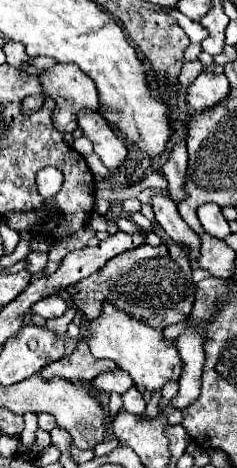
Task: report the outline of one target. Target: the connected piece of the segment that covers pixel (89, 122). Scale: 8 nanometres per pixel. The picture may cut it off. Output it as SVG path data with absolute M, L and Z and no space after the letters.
M82 110L78 114L78 126L92 140L94 152L100 156L106 168L118 172L128 158L126 140L120 138L120 134L112 130L112 126L98 112L92 110Z

